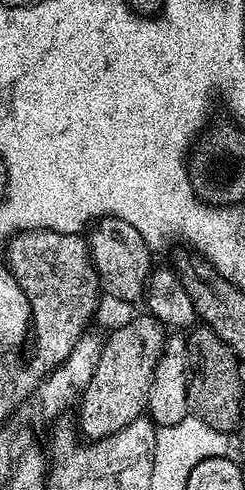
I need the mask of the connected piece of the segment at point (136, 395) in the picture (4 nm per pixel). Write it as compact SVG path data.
M150 315L133 317L125 321L113 334L104 338L95 375L80 394L81 410L75 416L82 438L102 441L127 427L135 418L146 412L153 368L165 346L166 326Z

